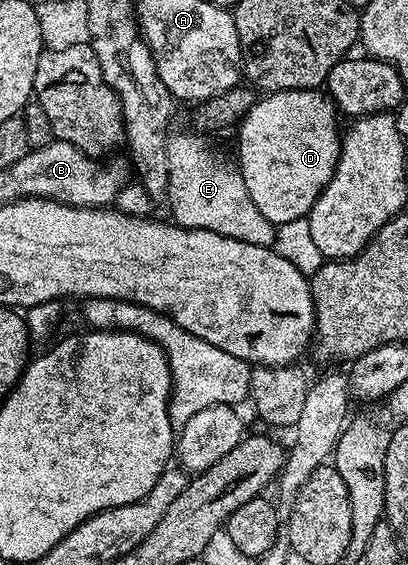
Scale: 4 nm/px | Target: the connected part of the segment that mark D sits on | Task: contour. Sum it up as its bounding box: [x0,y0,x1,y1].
[236,90,342,224]

